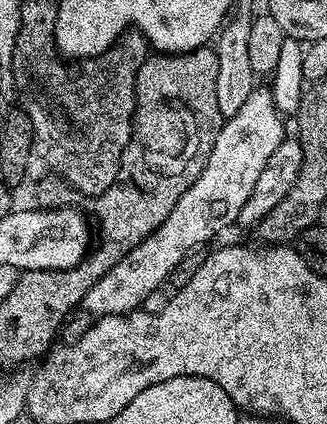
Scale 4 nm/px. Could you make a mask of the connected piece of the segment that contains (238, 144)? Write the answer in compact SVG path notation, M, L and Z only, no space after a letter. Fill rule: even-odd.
M255 88L243 103L243 108L235 116L224 119L221 131L217 133L215 144L201 174L194 177L191 188L171 208L167 220L153 234L142 237L139 245L104 274L87 292L83 303L93 316L106 314L128 315L144 303L152 290L162 289L172 275L175 264L187 256L187 252L204 247L208 238L213 238L224 226L234 225L259 172L267 165L267 159L275 153L275 148L287 137L282 115L273 103L272 89Z

